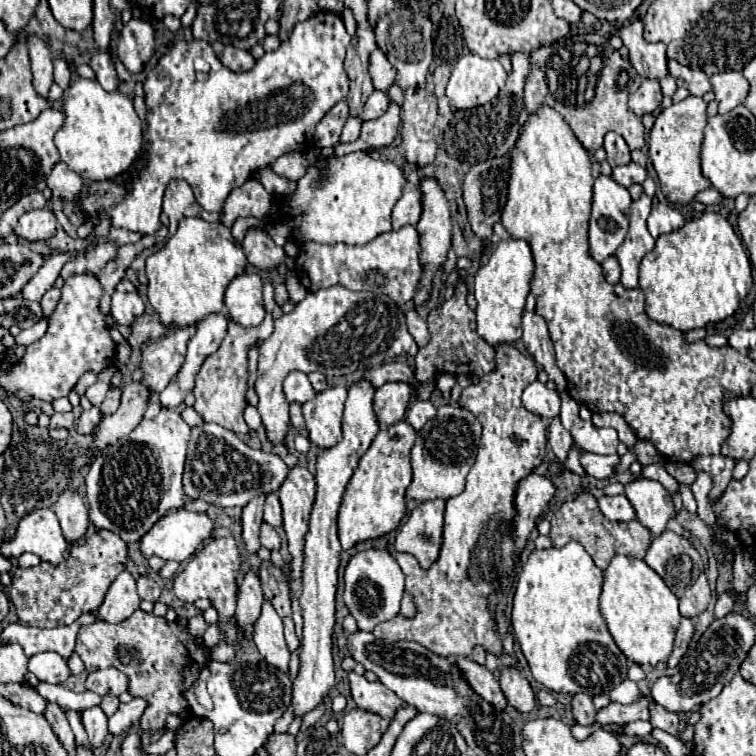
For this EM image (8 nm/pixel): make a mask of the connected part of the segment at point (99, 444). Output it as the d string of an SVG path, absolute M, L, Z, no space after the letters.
M131 382L123 388L121 406L115 414L103 416L101 424L95 428L95 446L93 450L105 448L107 444L117 442L133 432L133 428L143 420L143 412L151 402L153 392L143 382Z

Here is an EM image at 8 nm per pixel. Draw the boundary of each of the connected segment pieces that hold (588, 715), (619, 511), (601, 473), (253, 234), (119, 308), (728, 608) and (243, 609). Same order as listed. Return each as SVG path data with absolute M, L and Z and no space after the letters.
M577 692L573 694L573 700L571 700L571 710L573 710L573 716L577 720L577 724L583 724L583 726L589 726L595 722L595 706L591 702L591 698L583 692Z
M619 494L619 496L601 496L601 498L597 498L597 504L599 504L601 514L607 520L629 522L629 520L635 518L635 510L629 504L629 500L627 500L625 494Z
M583 450L579 456L579 462L589 476L603 480L603 478L611 478L615 474L615 466L619 464L619 456L617 454L601 456L601 454L593 454L593 452Z
M249 230L243 240L243 250L249 258L249 264L259 270L279 268L285 260L285 250L279 248L263 230Z
M113 292L111 298L111 316L115 318L117 324L131 326L137 316L145 312L145 304L135 292Z
M731 592L721 594L719 600L717 600L717 604L715 604L715 618L723 618L723 616L727 616L729 612L733 612L733 606L735 606L733 594L731 594Z
M249 570L239 586L239 600L237 600L237 620L245 634L253 632L253 620L257 620L257 612L261 612L263 590L259 576Z

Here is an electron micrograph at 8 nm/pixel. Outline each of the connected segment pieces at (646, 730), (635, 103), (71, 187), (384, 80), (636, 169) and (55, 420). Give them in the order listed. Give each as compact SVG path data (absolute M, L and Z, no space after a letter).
M638 720L623 726L623 733L628 736L643 738L649 735L653 730L653 726L649 721Z
M643 80L639 90L635 94L631 94L631 98L629 98L629 108L637 116L643 116L645 112L653 112L659 106L661 106L659 80Z
M57 162L57 166L53 168L53 172L51 172L49 180L47 180L47 186L51 188L51 192L53 192L55 198L75 202L77 196L81 194L83 180L73 170L69 170L67 164Z
M377 48L373 54L371 54L371 64L369 64L369 72L371 72L371 78L373 78L373 86L377 90L383 90L387 92L389 86L395 82L395 68L393 64L389 64L387 56Z
M629 162L625 166L617 166L617 168L613 168L613 174L611 174L611 178L625 188L629 188L631 184L637 184L637 182L641 184L645 180L645 176L647 176L645 168L641 168L635 162Z
M55 412L51 416L49 428L73 428L73 424L75 424L73 412Z

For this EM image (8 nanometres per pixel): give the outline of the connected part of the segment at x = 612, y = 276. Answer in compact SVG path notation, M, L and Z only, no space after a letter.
M609 256L607 260L603 260L603 272L605 272L605 278L607 282L611 284L617 284L619 282L619 274L621 274L621 268L619 268L619 262L615 256Z

